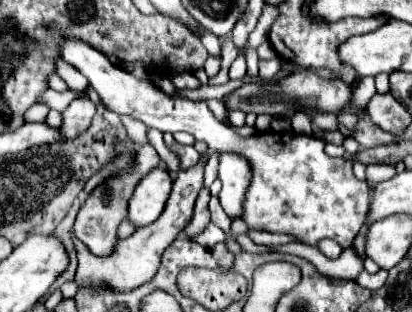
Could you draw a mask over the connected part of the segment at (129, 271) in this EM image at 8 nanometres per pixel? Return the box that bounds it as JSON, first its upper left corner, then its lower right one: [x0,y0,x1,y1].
[74,162,204,292]

